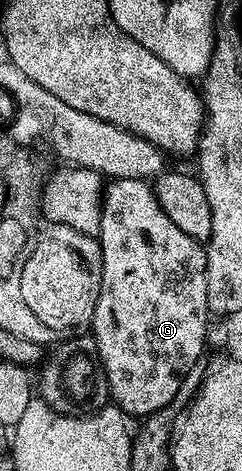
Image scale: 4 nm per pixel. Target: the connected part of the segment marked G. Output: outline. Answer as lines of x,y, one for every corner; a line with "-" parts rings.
113,178
105,186
104,197
100,200
98,242
100,244
100,260
102,261
100,292
98,293
98,301
94,305
94,317
92,318
90,334
96,341
96,348
100,354
100,364
103,365
104,375
108,379
108,394
111,402
119,407
125,416
140,415
139,417
147,417
155,415
168,409
164,407
170,406
175,399
178,399
182,376
193,370
192,362
203,353
204,349
206,350
205,335
210,324
210,312
206,301
205,248
202,246
201,240
186,237
186,233
182,233
182,229
178,229
178,225
174,225
174,221
170,221
170,217
166,217
162,205
158,205
155,190
143,179

